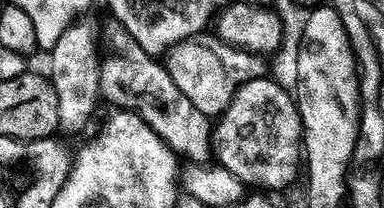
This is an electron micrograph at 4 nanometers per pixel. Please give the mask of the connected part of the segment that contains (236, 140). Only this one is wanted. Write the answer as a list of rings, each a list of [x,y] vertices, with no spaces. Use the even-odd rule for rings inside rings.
[[[270,76],[254,78],[253,80],[249,80],[246,82],[246,84],[239,87],[239,91],[235,93],[233,100],[229,104],[229,108],[225,108],[225,112],[221,115],[218,115],[217,121],[213,126],[213,154],[217,159],[218,165],[224,166],[229,172],[233,172],[233,176],[237,176],[248,187],[255,186],[251,188],[258,188],[263,192],[271,192],[267,190],[283,190],[286,188],[286,186],[291,186],[294,184],[295,177],[297,177],[298,174],[300,177],[301,163],[305,158],[305,151],[303,148],[303,132],[303,121],[299,115],[299,106],[294,100],[292,91],[288,89],[288,87],[286,90],[281,83],[274,82]]]

